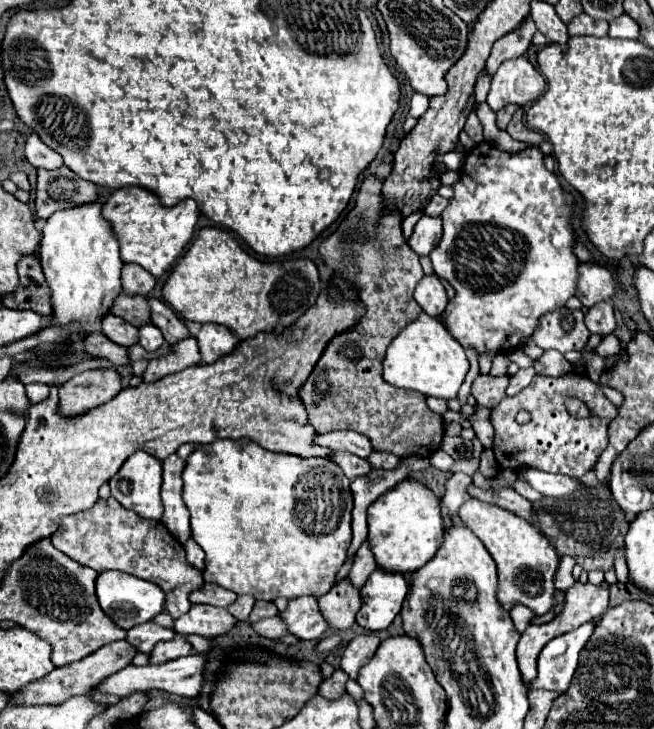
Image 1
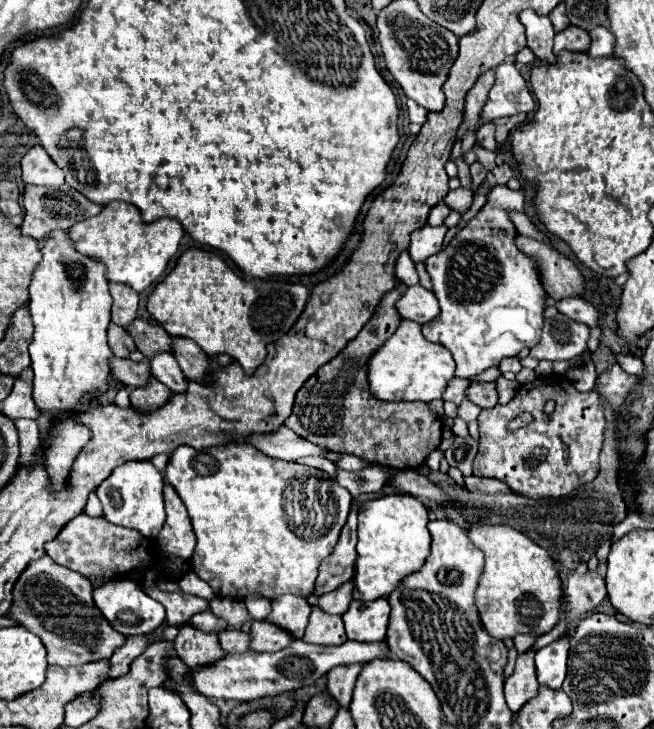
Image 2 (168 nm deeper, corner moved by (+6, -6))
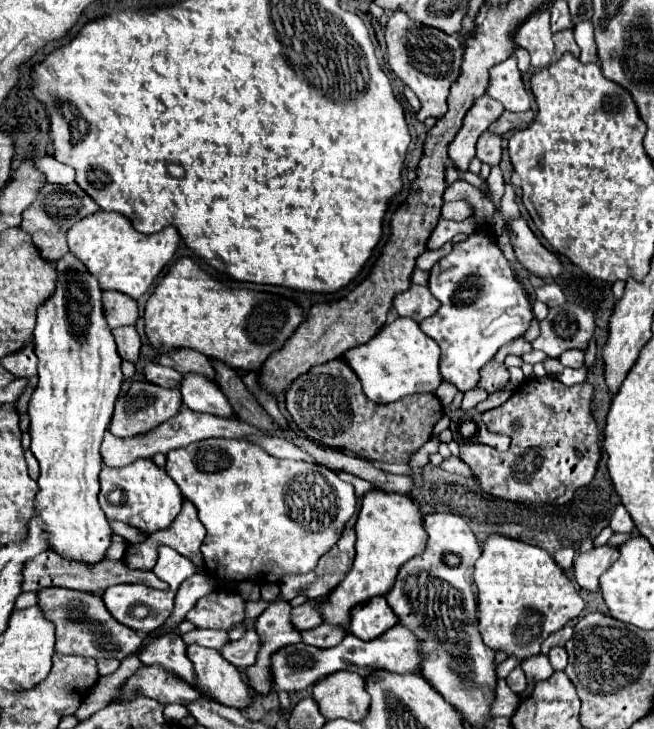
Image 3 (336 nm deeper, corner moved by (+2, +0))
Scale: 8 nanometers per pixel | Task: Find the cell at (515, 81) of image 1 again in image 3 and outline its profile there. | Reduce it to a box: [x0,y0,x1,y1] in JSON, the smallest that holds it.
[486,57,530,111]

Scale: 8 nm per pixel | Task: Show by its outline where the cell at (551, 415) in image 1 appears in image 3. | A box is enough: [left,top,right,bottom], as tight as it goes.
[460,377,600,503]

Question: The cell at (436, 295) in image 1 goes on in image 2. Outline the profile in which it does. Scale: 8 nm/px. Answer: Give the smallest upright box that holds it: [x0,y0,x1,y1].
[396,285,440,325]

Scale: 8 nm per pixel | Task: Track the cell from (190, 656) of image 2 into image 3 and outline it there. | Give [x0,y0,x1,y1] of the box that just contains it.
[188,645,250,707]

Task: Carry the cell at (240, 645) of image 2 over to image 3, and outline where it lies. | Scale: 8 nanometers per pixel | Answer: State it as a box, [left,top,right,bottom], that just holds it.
[184,629,228,649]

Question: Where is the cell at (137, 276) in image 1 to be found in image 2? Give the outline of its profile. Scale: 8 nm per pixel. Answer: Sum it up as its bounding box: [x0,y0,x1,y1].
[110,283,138,327]

